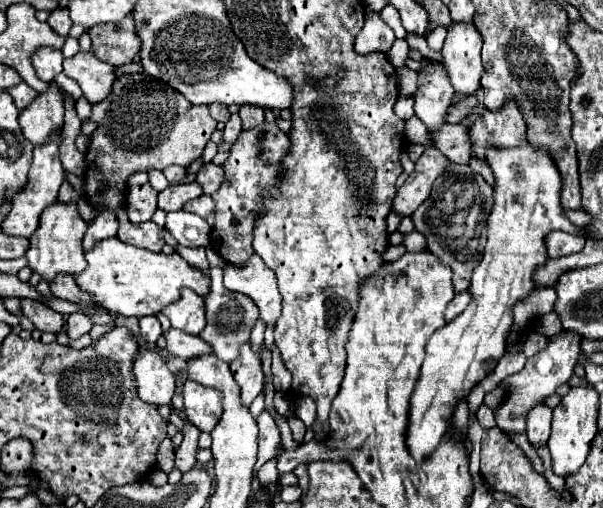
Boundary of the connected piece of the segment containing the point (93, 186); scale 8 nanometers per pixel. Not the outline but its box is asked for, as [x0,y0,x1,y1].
[84,72,216,252]

